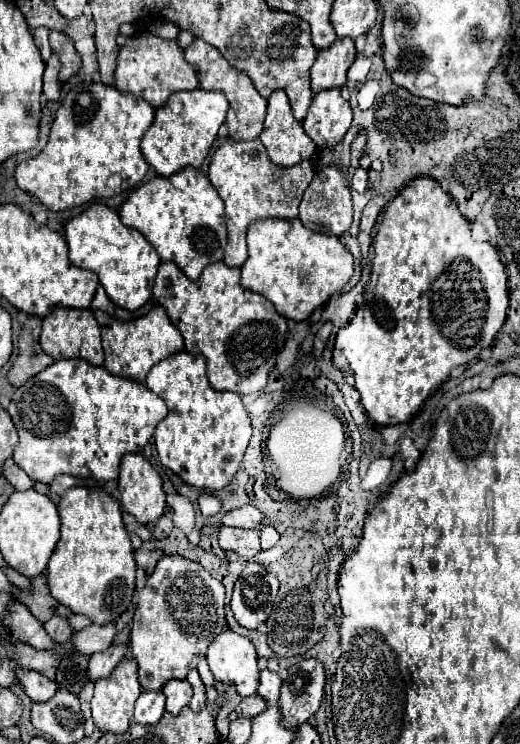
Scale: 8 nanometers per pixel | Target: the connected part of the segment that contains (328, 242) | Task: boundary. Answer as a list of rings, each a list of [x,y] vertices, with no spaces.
[[[262,219],[248,227],[248,259],[242,265],[242,287],[264,295],[276,311],[292,321],[304,321],[314,309],[328,303],[334,293],[340,293],[352,277],[352,255],[340,243],[338,237],[314,233],[306,229],[298,219]]]

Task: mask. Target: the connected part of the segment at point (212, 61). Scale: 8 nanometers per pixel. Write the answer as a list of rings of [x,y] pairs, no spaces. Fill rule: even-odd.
[[[194,39],[190,43],[190,47],[184,49],[184,59],[196,69],[200,87],[204,87],[208,91],[220,91],[226,95],[226,99],[230,103],[228,117],[226,117],[226,127],[230,131],[230,137],[234,141],[250,141],[250,139],[260,137],[264,115],[266,115],[266,99],[260,97],[260,93],[252,85],[250,77],[246,73],[240,73],[234,67],[230,67],[228,61],[220,55],[220,51],[202,39]]]

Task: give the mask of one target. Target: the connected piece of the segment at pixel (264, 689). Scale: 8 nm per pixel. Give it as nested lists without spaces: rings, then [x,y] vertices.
[[[268,669],[260,671],[260,685],[258,685],[258,695],[266,699],[266,703],[270,705],[276,705],[276,699],[280,697],[280,675],[278,673],[272,673]]]

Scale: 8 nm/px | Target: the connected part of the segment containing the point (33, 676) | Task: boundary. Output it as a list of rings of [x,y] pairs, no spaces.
[[[16,667],[16,679],[22,685],[24,693],[32,699],[32,701],[42,701],[42,699],[50,699],[56,691],[58,685],[54,681],[50,681],[48,677],[36,673],[36,671],[26,671]]]

